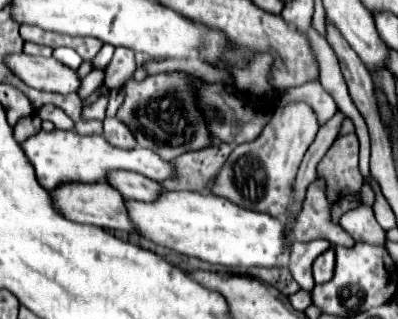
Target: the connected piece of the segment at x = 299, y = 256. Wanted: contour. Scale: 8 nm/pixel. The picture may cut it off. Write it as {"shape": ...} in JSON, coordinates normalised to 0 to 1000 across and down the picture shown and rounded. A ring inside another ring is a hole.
{"shape":[[[791,749],[791,755],[741,755],[731,768],[731,799],[726,799],[726,850],[736,862],[736,875],[756,893],[756,906],[781,912],[791,881],[781,862],[781,831],[786,818],[832,774],[832,762],[822,749]]]}

